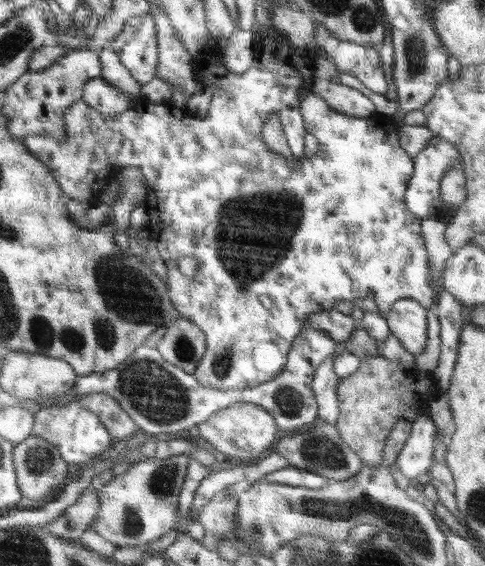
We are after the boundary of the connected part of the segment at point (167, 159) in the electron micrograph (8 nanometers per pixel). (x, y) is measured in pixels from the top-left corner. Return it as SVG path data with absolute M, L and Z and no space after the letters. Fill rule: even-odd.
M315 23L315 33L316 33L316 41L314 41L314 45L309 45L308 48L297 48L296 46L293 47L291 54L285 55L285 47L277 47L275 36L272 37L264 37L262 35L257 35L256 43L257 43L257 49L255 50L255 56L253 63L251 64L251 67L245 72L245 73L233 73L232 71L228 71L224 67L223 59L221 58L221 53L219 49L208 47L206 48L205 53L203 56L197 55L196 61L193 62L191 60L191 63L194 67L194 72L196 75L196 78L199 81L199 84L201 85L217 85L218 88L213 92L208 112L202 117L202 118L194 118L193 115L189 113L189 110L182 110L181 107L176 107L173 105L171 101L168 101L166 103L151 103L146 107L131 107L127 111L122 111L120 114L115 114L112 116L104 116L101 112L97 111L96 108L91 107L88 103L85 103L83 100L76 101L73 105L70 105L67 109L64 109L63 114L63 121L64 121L64 128L66 136L62 139L62 142L58 142L57 140L51 139L49 136L45 134L29 134L26 135L23 138L24 146L34 155L37 156L39 159L43 160L49 167L49 169L52 171L52 175L55 179L57 179L58 183L60 184L61 189L64 191L67 198L74 199L75 201L81 200L81 201L92 201L94 203L97 202L98 198L100 197L100 193L102 190L106 187L106 185L109 183L110 179L113 177L113 175L116 175L121 168L131 165L131 167L137 167L140 169L141 173L144 175L147 182L147 195L146 195L146 203L144 206L146 207L146 210L148 211L149 219L149 225L146 229L147 235L151 237L156 242L156 246L159 252L159 255L163 258L163 262L165 262L165 268L167 268L167 281L168 281L168 292L171 296L172 306L179 312L179 316L181 318L187 318L189 321L192 321L194 325L197 325L203 333L205 333L205 339L206 339L206 350L205 353L201 356L201 359L199 360L198 366L195 368L195 371L192 373L194 376L196 376L196 379L205 387L211 387L215 389L221 389L221 390L237 390L237 389L245 389L245 388L251 388L251 387L257 387L260 386L262 383L268 382L270 379L273 379L276 377L276 375L279 375L282 371L285 371L285 367L289 365L289 354L290 351L292 351L292 348L295 346L295 340L300 334L301 331L305 331L307 327L306 317L308 315L311 315L312 313L319 313L323 311L330 311L331 309L334 309L337 307L337 303L341 303L341 300L345 301L353 301L353 299L373 299L375 304L377 304L377 307L379 308L379 314L381 316L386 316L389 312L391 312L391 307L395 305L395 303L399 302L401 299L409 298L413 300L417 300L425 309L431 308L433 306L433 296L435 296L435 289L433 289L433 283L431 283L431 272L430 272L430 263L429 263L429 256L428 251L426 248L426 245L424 244L424 237L422 236L422 227L421 222L422 218L431 218L436 217L436 215L439 213L439 211L442 210L442 208L445 208L446 205L443 201L443 198L441 197L440 192L440 183L443 179L443 176L452 168L454 167L454 163L458 163L458 161L462 160L462 155L458 152L458 149L448 141L445 141L441 138L433 138L431 142L428 143L427 146L424 147L423 150L420 151L419 154L410 155L408 154L401 146L399 141L399 122L396 121L391 116L386 116L382 114L378 114L376 111L373 112L370 116L367 117L353 117L352 115L345 115L344 113L339 113L338 111L335 111L332 107L329 107L327 105L327 102L324 99L321 99L319 95L316 93L310 93L308 96L303 100L299 100L299 95L301 91L303 90L309 90L311 87L311 84L313 83L313 60L321 55L329 59L337 68L337 71L341 73L348 73L353 75L353 77L357 77L367 89L371 89L371 91L374 91L375 93L380 93L381 95L385 95L387 92L387 81L385 80L385 75L383 74L383 69L381 69L381 60L379 59L379 52L376 50L375 46L373 44L357 44L353 42L347 42L347 41L341 41L340 39L337 39L332 33L329 33L326 31L324 27L320 23ZM273 114L277 114L280 117L280 122L282 123L282 128L287 140L287 143L289 144L291 153L297 158L301 158L301 163L294 164L293 162L287 161L287 159L283 158L281 155L281 152L273 151L265 142L263 138L263 125L265 122L268 121L268 117ZM306 133L311 133L313 137L316 137L319 141L318 151L312 156L312 157L305 157L305 144L303 143L303 138L305 137ZM179 257L192 257L197 261L199 264L199 267L197 267L197 271L191 275L191 277L187 278L187 275L183 275L181 271L179 271L178 267L178 261Z

